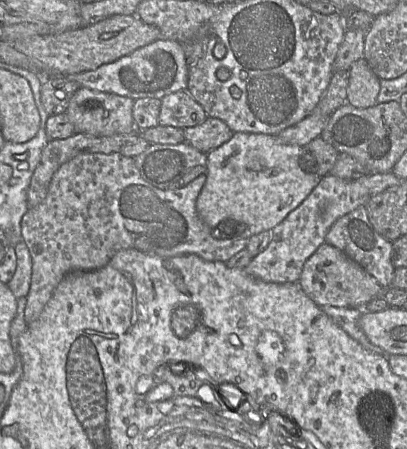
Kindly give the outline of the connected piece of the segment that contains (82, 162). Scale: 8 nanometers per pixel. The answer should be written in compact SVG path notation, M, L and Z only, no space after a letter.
M120 152L81 153L54 173L45 199L29 208L21 220L21 237L32 260L32 275L24 316L30 326L41 314L62 279L75 271L97 270L120 250L137 249L164 258L195 254L206 261L226 262L246 248L244 237L217 239L199 217L196 201L207 180L203 174L178 190L163 190L148 183L140 174L135 159Z

